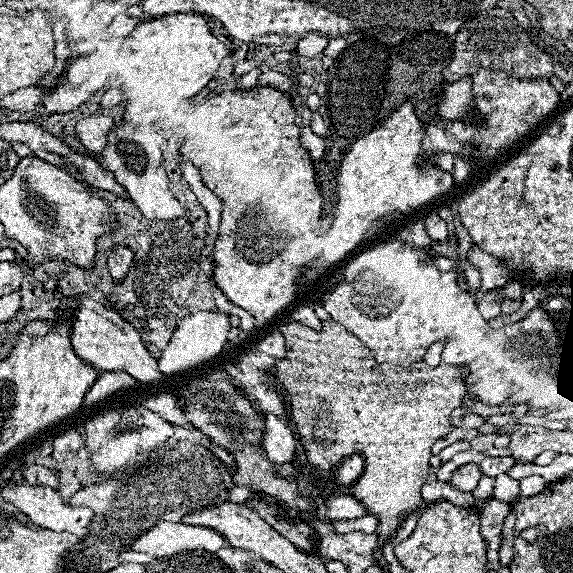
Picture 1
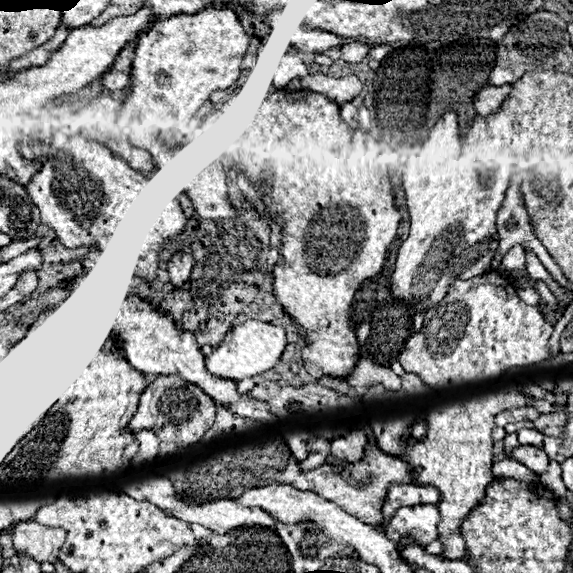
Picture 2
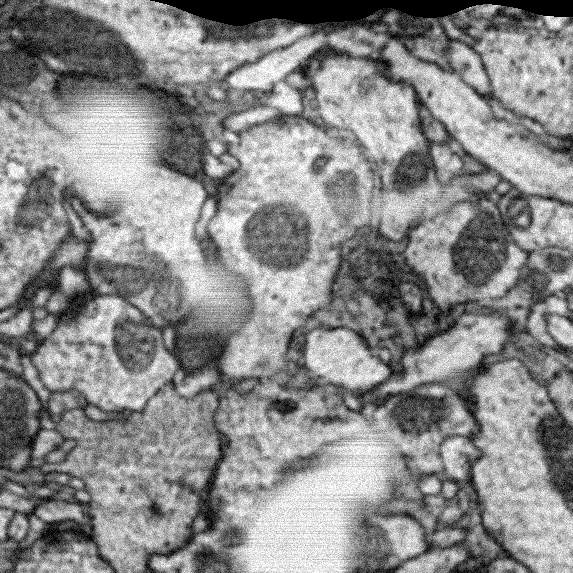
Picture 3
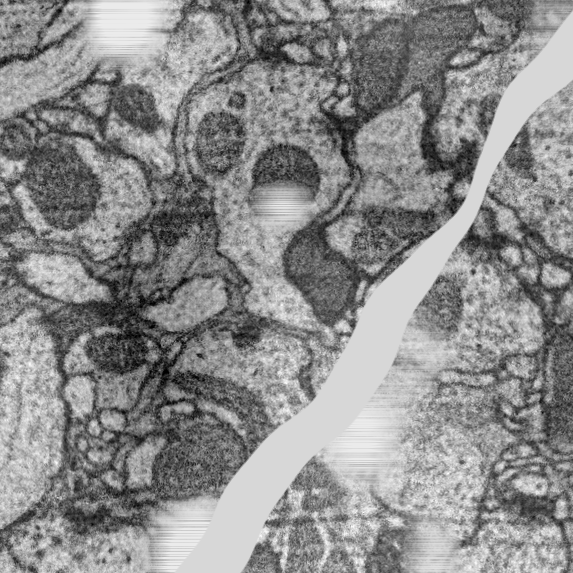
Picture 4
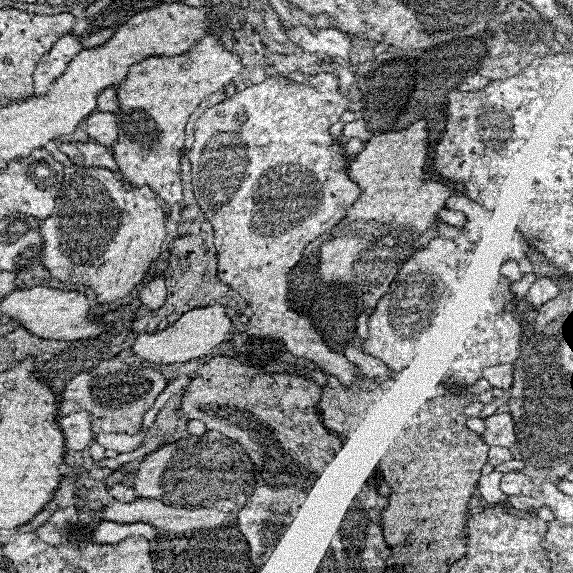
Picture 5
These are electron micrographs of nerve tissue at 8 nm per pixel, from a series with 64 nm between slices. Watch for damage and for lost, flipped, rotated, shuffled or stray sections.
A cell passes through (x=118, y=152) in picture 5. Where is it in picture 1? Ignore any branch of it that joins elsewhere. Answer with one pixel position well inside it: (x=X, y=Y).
(x=174, y=57)

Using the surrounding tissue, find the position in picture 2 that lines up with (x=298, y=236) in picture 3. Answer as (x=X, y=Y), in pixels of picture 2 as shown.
(x=315, y=234)

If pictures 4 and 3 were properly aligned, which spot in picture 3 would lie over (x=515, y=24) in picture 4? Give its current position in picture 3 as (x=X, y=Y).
(x=12, y=89)

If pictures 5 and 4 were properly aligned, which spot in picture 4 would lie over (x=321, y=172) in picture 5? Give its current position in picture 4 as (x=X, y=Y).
(x=316, y=153)

